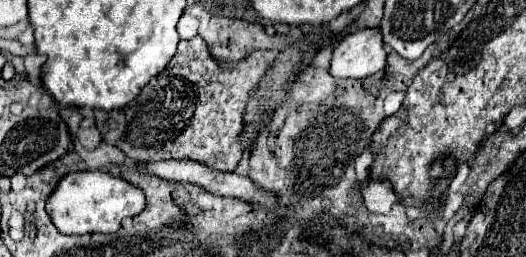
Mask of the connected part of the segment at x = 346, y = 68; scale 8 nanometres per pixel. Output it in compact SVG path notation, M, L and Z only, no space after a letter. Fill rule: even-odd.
M360 29L346 35L332 53L330 75L338 79L364 79L386 65L382 33L378 29Z

